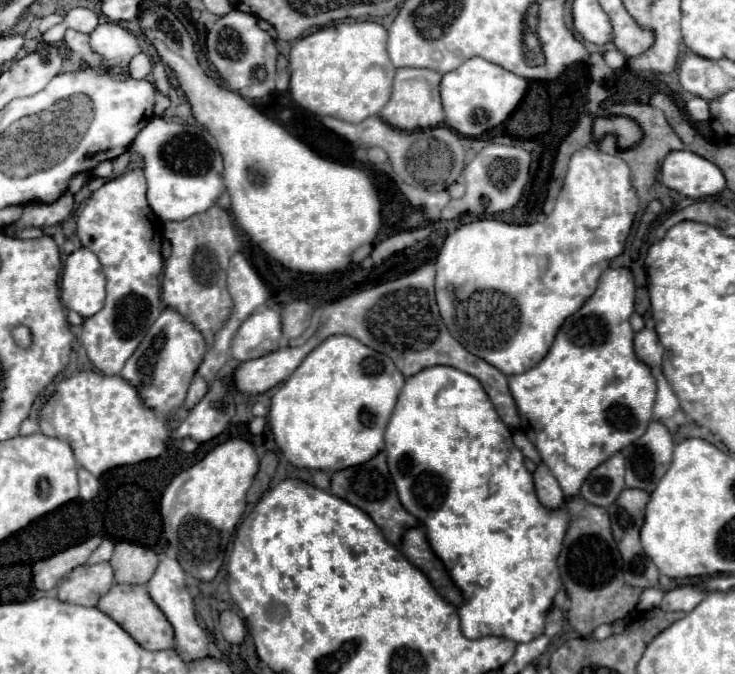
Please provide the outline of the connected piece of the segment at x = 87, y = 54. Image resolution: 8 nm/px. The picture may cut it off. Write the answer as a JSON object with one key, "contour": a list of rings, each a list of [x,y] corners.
{"contour":[[[66,29],[64,45],[68,47],[68,59],[72,63],[88,65],[88,67],[102,67],[104,57],[90,47],[90,35],[74,31],[74,29]]]}

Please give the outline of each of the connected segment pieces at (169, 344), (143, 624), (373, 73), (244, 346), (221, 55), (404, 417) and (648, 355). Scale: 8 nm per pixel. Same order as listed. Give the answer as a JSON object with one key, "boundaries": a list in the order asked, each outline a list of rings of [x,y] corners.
{"boundaries":[[[[164,307],[156,323],[148,329],[148,335],[144,337],[140,347],[126,361],[120,375],[140,391],[144,403],[154,411],[160,413],[176,411],[186,399],[190,379],[196,373],[204,353],[206,353],[206,339],[196,329],[196,325],[184,319],[184,315],[180,315],[178,311]]],[[[114,585],[98,601],[98,609],[102,613],[106,613],[110,619],[114,619],[144,649],[156,651],[156,649],[172,649],[174,647],[174,629],[168,623],[168,619],[164,617],[162,609],[150,599],[150,595],[146,591],[146,585]]],[[[342,21],[296,39],[288,55],[288,69],[292,73],[292,99],[306,111],[312,111],[316,115],[330,115],[348,123],[360,123],[368,117],[378,115],[386,105],[386,99],[390,99],[390,87],[394,79],[394,65],[386,53],[386,39],[386,29],[376,21]]],[[[264,307],[264,311],[256,311],[238,327],[232,339],[232,357],[236,361],[250,361],[276,351],[280,345],[280,313]]],[[[234,9],[228,15],[220,17],[214,23],[214,27],[208,31],[206,49],[208,49],[208,59],[212,61],[220,77],[228,83],[232,91],[240,93],[244,99],[262,99],[274,93],[278,49],[272,37],[258,27],[254,15]]],[[[446,365],[428,367],[428,369],[422,369],[420,373],[416,373],[412,377],[408,377],[406,385],[404,385],[400,397],[398,397],[398,403],[394,407],[394,413],[390,417],[390,423],[386,427],[384,441],[386,441],[390,477],[394,479],[394,487],[398,491],[402,507],[406,507],[406,511],[410,511],[416,519],[420,519],[424,523],[430,549],[446,565],[452,581],[456,583],[456,587],[462,591],[462,595],[466,599],[462,603],[462,607],[458,607],[460,629],[462,629],[464,637],[480,639],[480,637],[486,637],[486,635],[498,635],[498,637],[512,639],[516,643],[528,643],[528,641],[540,637],[544,633],[544,619],[546,619],[548,609],[552,607],[552,599],[558,593],[558,589],[562,587],[562,581],[558,577],[560,573],[558,573],[556,561],[558,561],[558,555],[560,555],[560,549],[562,549],[562,539],[564,539],[564,533],[566,533],[566,509],[562,507],[558,511],[548,511],[538,503],[532,475],[528,473],[528,469],[524,469],[524,457],[514,447],[510,429],[502,423],[502,419],[498,419],[498,415],[494,411],[494,405],[490,403],[486,391],[482,391],[482,385],[478,383],[478,379],[474,379],[472,375],[466,375],[466,373],[462,373],[454,367],[446,367]]],[[[642,329],[640,333],[636,333],[634,337],[634,351],[636,357],[646,363],[648,367],[658,367],[662,365],[662,355],[664,355],[664,347],[658,341],[658,335],[654,329]]]]}

